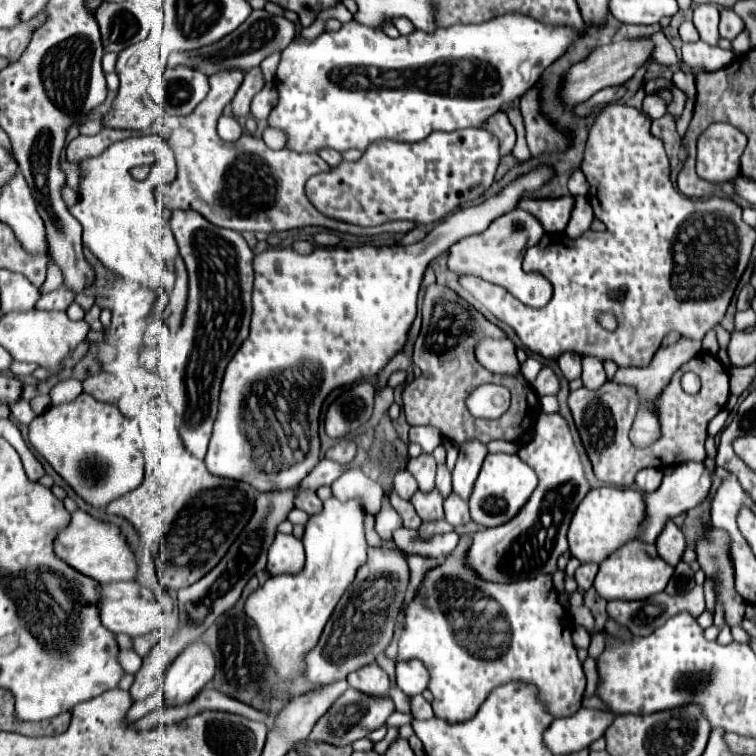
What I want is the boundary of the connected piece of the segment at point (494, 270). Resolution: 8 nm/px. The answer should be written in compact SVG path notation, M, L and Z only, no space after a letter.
M514 209L490 223L490 227L478 235L470 235L466 239L460 239L452 245L452 253L448 255L448 269L456 275L474 275L480 279L486 279L494 285L502 285L506 291L510 291L516 299L520 299L524 305L530 307L544 307L550 301L552 287L546 277L532 275L522 271L522 257L524 251L530 245L536 245L544 235L542 223L538 219L524 211Z

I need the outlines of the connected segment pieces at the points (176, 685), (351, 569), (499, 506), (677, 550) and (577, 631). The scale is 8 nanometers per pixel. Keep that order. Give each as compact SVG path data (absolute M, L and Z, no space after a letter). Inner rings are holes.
M204 643L186 647L168 667L162 683L164 707L190 703L214 677L214 655Z
M330 497L322 501L322 511L310 515L304 525L304 569L294 575L282 573L270 577L246 599L246 613L254 619L254 623L258 623L258 631L262 631L262 641L270 651L270 659L274 659L274 667L278 667L278 675L282 675L284 681L302 677L302 655L318 643L336 603L342 599L358 569L368 559L364 517L366 511L362 499L338 501L336 497Z
M488 453L482 471L476 479L474 491L470 495L470 517L482 527L498 527L502 523L508 523L520 511L520 507L530 499L536 485L538 475L518 455Z
M670 521L666 523L664 531L660 533L660 537L656 539L656 547L658 547L658 555L668 563L668 565L676 565L686 549L686 541L682 531Z
M580 625L574 627L574 645L576 645L578 649L588 649L588 645L590 645L590 635L588 635L588 631L586 631L584 627L580 627Z

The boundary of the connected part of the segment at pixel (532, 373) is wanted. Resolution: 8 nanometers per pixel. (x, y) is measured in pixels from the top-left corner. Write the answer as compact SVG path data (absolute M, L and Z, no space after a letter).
M528 357L528 359L522 363L522 373L526 375L526 381L528 381L528 383L534 383L534 381L536 381L540 369L542 369L542 363L540 363L538 359L534 359L534 357Z

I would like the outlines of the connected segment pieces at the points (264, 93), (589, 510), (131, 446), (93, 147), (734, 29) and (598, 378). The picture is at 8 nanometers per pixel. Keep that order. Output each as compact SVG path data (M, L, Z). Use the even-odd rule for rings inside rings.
M274 83L264 85L264 89L252 99L252 117L256 121L268 119L276 101L278 101L278 97L276 97L276 91L274 91Z
M600 487L592 489L578 509L574 511L570 531L568 531L568 545L570 553L580 561L602 563L612 551L616 551L622 543L634 537L638 531L638 523L642 521L642 499L644 495L638 489L620 489L620 487Z
M88 393L78 395L72 403L50 407L30 423L30 443L48 459L56 473L90 505L106 507L112 499L134 491L144 481L144 449L140 441L138 421L124 417L118 407L102 403Z
M106 129L100 135L92 135L92 137L80 135L80 137L76 137L68 143L66 157L68 157L70 163L78 165L78 169L80 169L82 161L86 161L90 157L98 157L112 143L116 143L118 139L124 139L124 137L130 137L130 131L126 131L126 129Z
M722 9L720 11L720 35L722 37L732 41L742 29L744 29L744 23L732 9Z
M584 355L582 357L582 381L584 381L584 387L590 387L590 389L598 389L602 383L606 383L606 371L604 371L604 365L598 357L594 355Z

